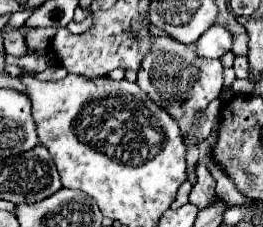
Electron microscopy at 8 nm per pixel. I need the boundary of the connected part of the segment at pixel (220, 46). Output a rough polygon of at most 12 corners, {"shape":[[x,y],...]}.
{"shape":[[211,26],[197,40],[197,56],[221,58],[231,50],[227,28]]}

